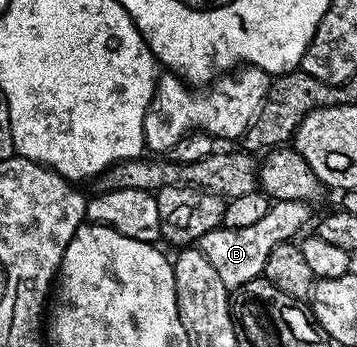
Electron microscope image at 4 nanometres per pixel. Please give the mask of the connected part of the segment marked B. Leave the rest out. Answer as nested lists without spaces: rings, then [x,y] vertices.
[[[274,201],[267,216],[263,216],[263,220],[238,230],[218,228],[207,232],[201,238],[199,249],[207,256],[207,260],[211,260],[215,272],[219,272],[219,280],[223,280],[225,286],[230,288],[242,286],[253,278],[264,275],[267,256],[271,256],[271,248],[275,248],[280,242],[296,239],[302,233],[300,230],[304,228],[305,221],[309,218],[309,209],[310,207],[304,202]]]

